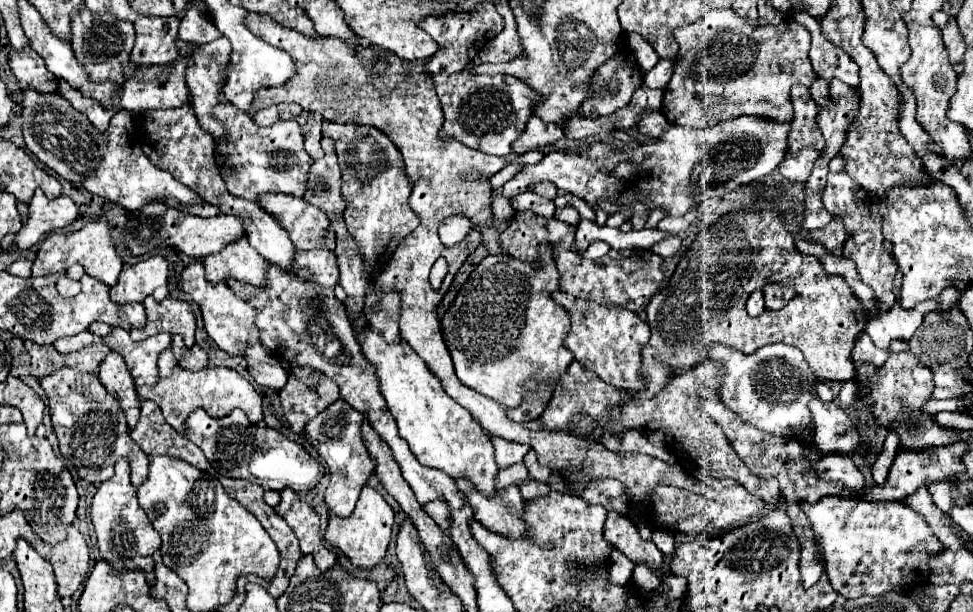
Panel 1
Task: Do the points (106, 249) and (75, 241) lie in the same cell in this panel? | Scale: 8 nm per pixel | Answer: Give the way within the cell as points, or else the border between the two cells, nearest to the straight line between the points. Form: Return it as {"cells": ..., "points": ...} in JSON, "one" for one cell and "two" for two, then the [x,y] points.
{"cells":"one","points":[[95,242]]}

